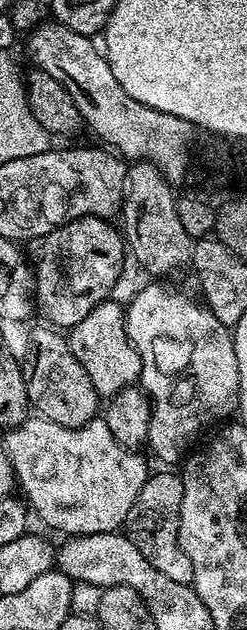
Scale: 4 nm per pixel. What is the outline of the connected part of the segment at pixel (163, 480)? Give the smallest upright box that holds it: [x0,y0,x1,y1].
[124,473,193,586]

